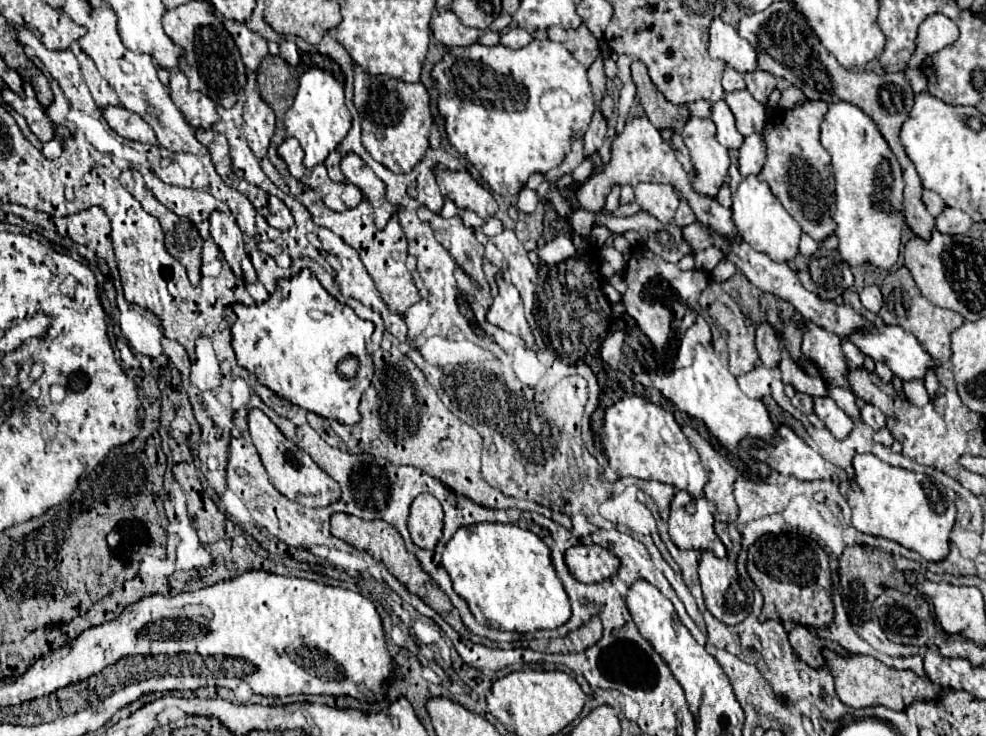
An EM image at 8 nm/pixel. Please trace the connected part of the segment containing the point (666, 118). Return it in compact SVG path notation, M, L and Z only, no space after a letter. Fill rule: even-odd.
M635 60L631 64L631 76L633 82L637 86L637 96L641 100L641 106L647 114L647 118L651 120L651 124L657 130L663 128L677 128L679 122L685 124L685 120L689 120L689 110L687 106L673 106L671 102L667 102L663 98L663 94L651 84L649 76L647 76L647 68L643 62Z

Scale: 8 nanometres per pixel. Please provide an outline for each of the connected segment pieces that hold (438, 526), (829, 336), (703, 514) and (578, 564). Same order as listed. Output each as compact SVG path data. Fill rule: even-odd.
M421 494L411 504L409 532L411 540L425 550L433 550L443 530L443 508L431 494Z
M811 324L803 336L803 356L821 368L827 382L847 388L847 366L841 352L841 338L837 334Z
M677 492L671 502L669 536L677 548L683 550L709 550L713 540L713 504L707 498L695 500L695 514L685 512L685 504L691 500L687 492Z
M579 544L565 552L565 562L571 574L585 584L597 584L617 574L621 560L607 548L595 544Z

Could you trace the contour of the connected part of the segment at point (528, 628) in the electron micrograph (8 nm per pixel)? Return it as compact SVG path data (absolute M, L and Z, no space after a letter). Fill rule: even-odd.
M513 524L459 528L443 552L455 592L467 600L475 620L493 630L535 632L563 626L571 618L567 592L553 568L551 550L533 532Z

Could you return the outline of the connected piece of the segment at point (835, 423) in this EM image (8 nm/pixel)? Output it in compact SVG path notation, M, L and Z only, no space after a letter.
M829 396L813 398L813 412L837 438L845 438L853 428L853 420Z

